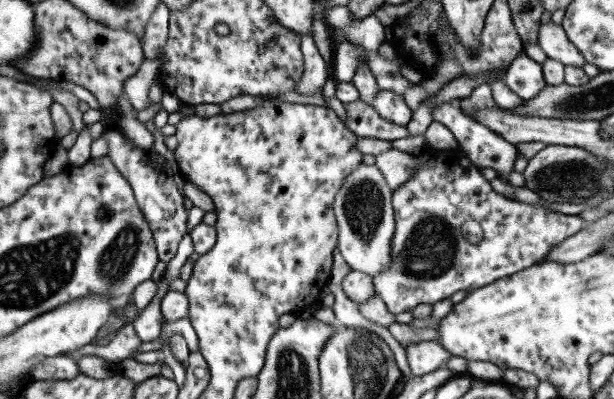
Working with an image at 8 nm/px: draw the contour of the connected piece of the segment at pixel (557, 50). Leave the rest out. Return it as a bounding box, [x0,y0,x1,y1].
[536,20,585,68]

